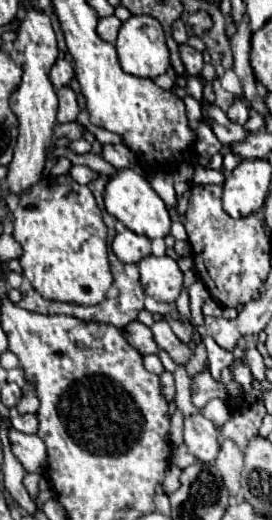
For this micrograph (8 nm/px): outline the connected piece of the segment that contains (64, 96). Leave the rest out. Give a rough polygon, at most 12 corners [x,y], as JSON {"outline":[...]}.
{"outline":[[61,87],[57,121],[75,121],[79,107],[71,87]]}

